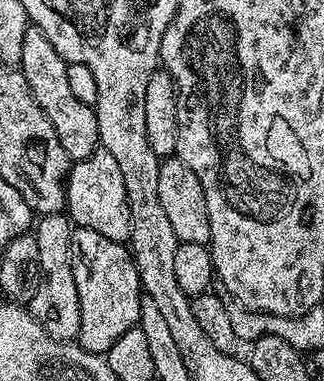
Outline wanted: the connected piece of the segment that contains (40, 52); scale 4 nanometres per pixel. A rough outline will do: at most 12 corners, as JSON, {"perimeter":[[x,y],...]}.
{"perimeter":[[41,30],[25,31],[19,63],[63,152],[99,149],[97,111],[73,95],[69,63]]}

